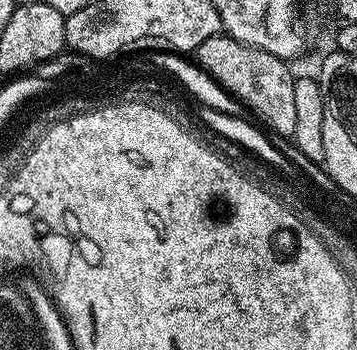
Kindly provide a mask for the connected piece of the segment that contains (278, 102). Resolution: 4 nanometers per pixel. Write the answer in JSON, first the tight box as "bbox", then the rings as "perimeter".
{"bbox":[193,36,296,140],"perimeter":[[[226,36],[205,40],[193,54],[212,83],[219,82],[221,89],[228,90],[241,105],[248,106],[272,134],[283,140],[290,139],[296,117],[295,78],[287,71],[288,63],[284,59]]]}

